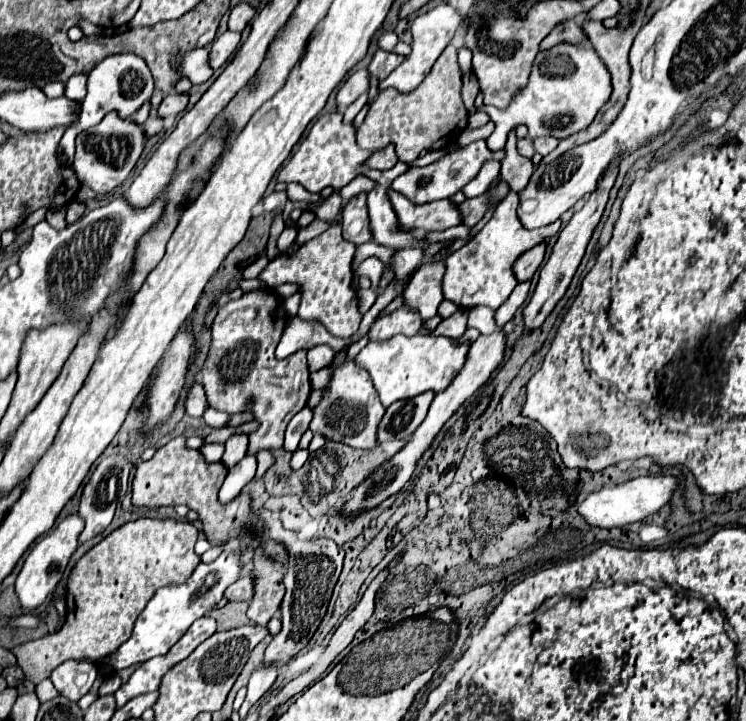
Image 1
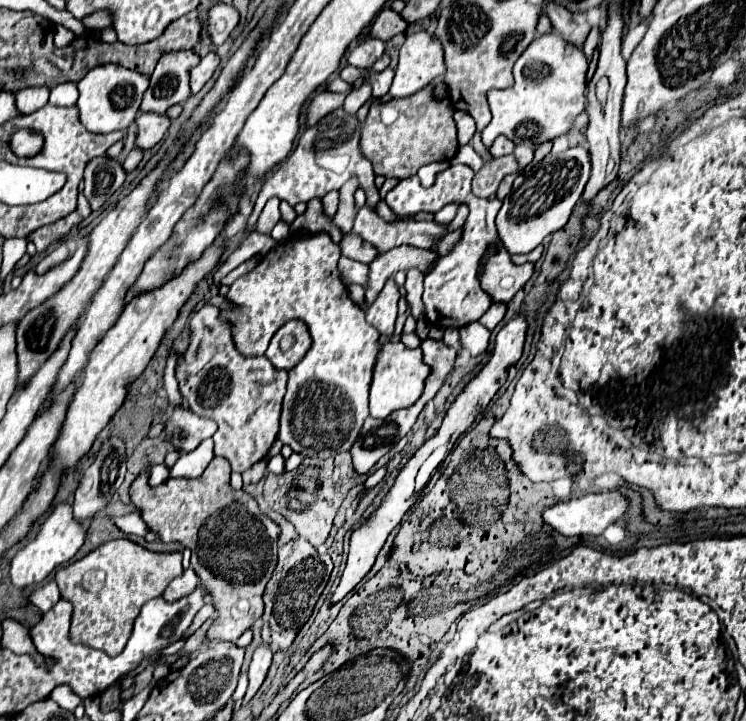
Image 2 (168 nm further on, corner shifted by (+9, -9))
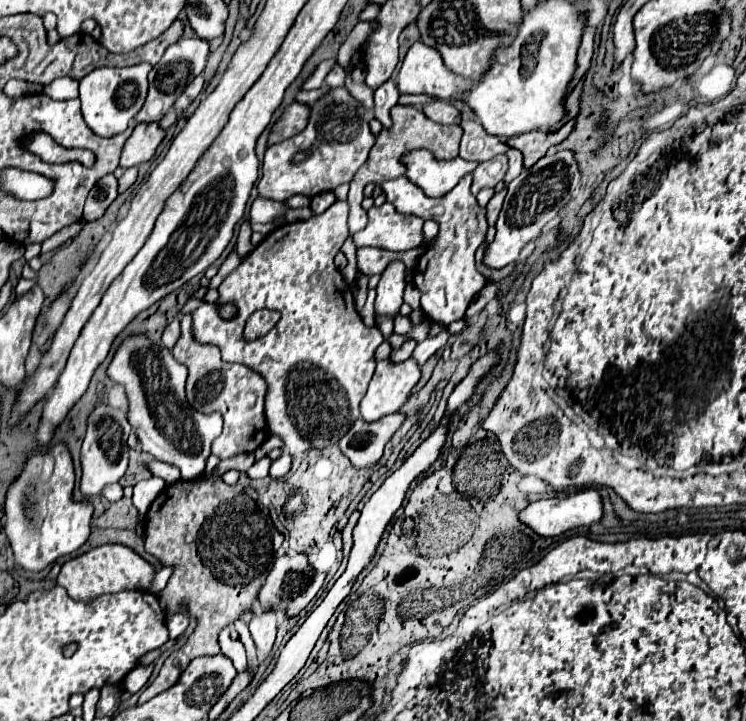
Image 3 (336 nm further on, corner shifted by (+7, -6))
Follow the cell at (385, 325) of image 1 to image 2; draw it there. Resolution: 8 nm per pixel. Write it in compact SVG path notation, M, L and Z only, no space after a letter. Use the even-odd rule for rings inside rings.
M390 277L386 281L384 289L378 293L378 297L374 299L374 303L366 311L368 323L372 327L376 327L382 335L392 337L396 315L398 315L398 299L400 299L398 285L396 285L394 277Z

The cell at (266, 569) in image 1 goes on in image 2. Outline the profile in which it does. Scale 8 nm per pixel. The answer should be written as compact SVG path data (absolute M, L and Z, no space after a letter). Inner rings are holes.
M216 457L206 467L204 475L198 479L168 479L158 487L148 485L148 471L138 475L138 479L130 487L130 497L134 507L138 507L144 523L150 531L158 535L164 543L180 543L182 547L188 547L192 551L190 565L194 573L198 575L202 587L212 597L212 605L216 609L214 623L210 625L206 637L212 641L236 641L246 629L252 627L256 619L264 613L262 593L264 587L276 567L276 541L280 535L280 529L276 523L272 523L264 513L260 513L256 499L242 491L230 487L230 463L222 457ZM204 525L204 547L198 547L200 543L200 529Z

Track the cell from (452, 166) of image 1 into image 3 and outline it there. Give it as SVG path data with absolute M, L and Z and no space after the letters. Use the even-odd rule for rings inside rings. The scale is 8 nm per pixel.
M466 174L452 192L440 196L440 198L428 198L422 188L418 188L414 182L410 182L406 176L398 180L388 180L382 184L382 190L386 194L386 200L394 204L398 212L414 214L424 220L434 218L440 224L438 240L424 252L424 256L418 260L416 272L414 272L414 284L420 290L420 304L424 314L434 320L436 324L448 326L460 318L464 318L466 308L474 300L474 296L484 286L484 276L476 270L474 254L478 246L484 242L488 222L486 222L486 208L478 204L474 194L470 192L472 174Z

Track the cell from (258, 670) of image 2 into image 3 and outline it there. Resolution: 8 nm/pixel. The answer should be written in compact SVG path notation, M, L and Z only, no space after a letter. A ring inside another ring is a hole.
M254 610L254 618L250 620L250 634L254 638L254 644L256 644L260 656L268 656L272 652L272 646L276 640L276 630L278 630L276 612Z

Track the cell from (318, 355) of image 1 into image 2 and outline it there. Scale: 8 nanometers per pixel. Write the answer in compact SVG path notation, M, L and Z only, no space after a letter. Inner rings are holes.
M316 233L310 237L290 237L270 249L260 263L240 279L236 279L224 295L236 309L220 309L220 319L232 327L232 341L240 355L264 355L270 337L290 319L300 319L308 325L312 345L302 361L288 371L288 387L280 413L278 439L292 447L294 453L304 457L332 457L340 451L348 451L356 441L364 419L368 417L368 389L372 383L372 367L380 353L380 333L366 323L364 311L350 299L346 285L340 279L338 263L340 247L332 243L328 233Z

